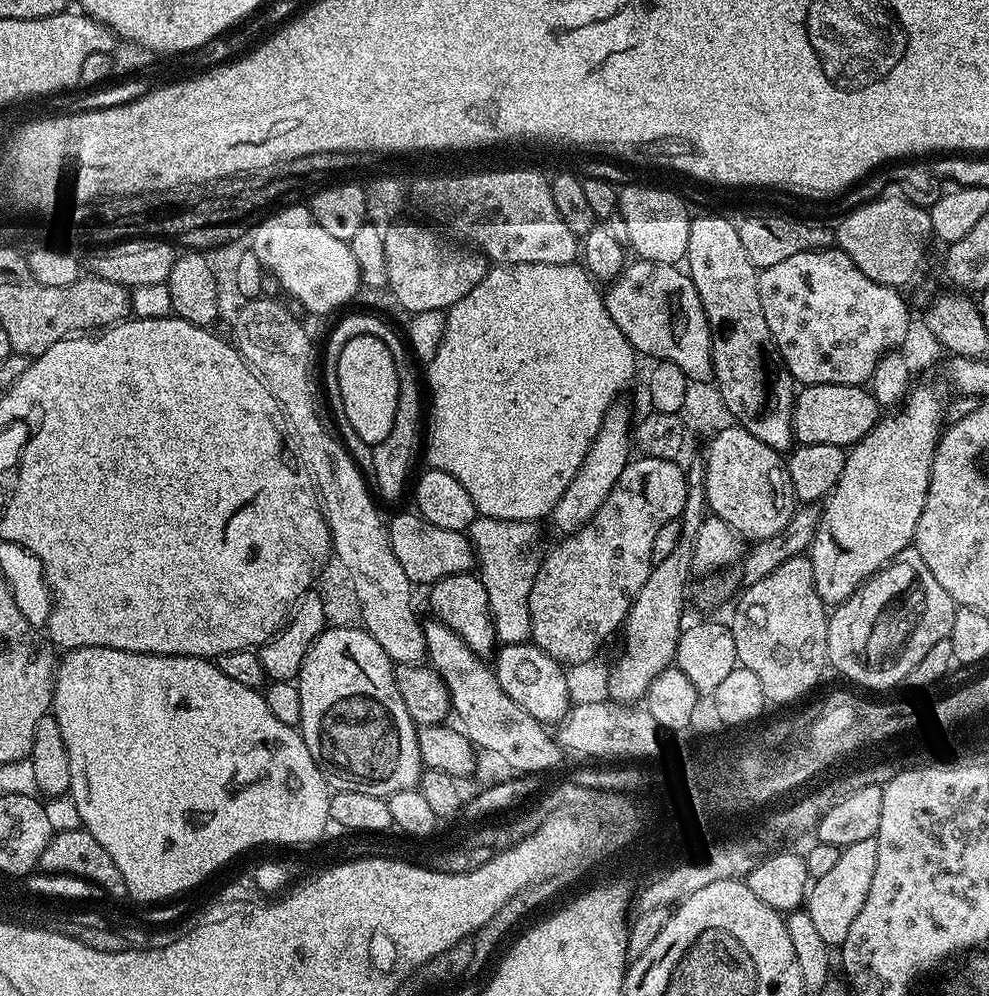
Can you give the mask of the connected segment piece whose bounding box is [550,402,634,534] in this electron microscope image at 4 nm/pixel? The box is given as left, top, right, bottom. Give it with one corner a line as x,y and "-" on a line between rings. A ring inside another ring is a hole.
617,402
608,408
602,420
602,426
570,486
562,494
562,498
553,506
550,513
550,521
560,534
577,532
594,514
598,514
598,506
606,502
610,490
614,490
614,482
626,470
628,461
634,452
634,416
623,402

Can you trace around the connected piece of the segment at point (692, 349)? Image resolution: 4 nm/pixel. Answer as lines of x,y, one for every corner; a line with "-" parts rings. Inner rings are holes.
633,259
620,273
615,282
607,285
603,293
604,305
614,318
614,322
622,330
622,334
630,342
630,346
641,357
653,356
653,361
674,362
678,370
687,376
689,381
713,379
712,374
712,331
708,325
708,315
702,308
702,298
698,298
698,290
694,286
687,271
675,264
655,264
649,260

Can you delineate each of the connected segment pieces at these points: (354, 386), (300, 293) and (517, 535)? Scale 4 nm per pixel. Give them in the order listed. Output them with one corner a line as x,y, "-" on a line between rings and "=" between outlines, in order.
370,334
350,338
350,342
342,346
342,354
338,357
337,374
347,421
354,426
355,433
363,442
371,446
382,444
386,434
394,430
394,414
398,410
400,385
398,370
394,366
390,350
386,350
386,342
382,342
380,336
=
304,206
304,208
284,208
281,212
276,212
273,216
268,216
256,228
256,233
253,234
252,240
250,239
250,247
254,250
254,254
258,254
260,259
260,266
264,269
265,273
270,274
305,308
308,312
332,312
335,308
340,308
343,304
348,304
356,296
356,291
361,291
362,285
360,282
360,271
358,270
358,262
354,262
354,254
350,250
347,240
339,240
333,238
327,230
322,230
322,226
318,226
318,222
312,216
311,207
=
477,515
467,530
467,537
476,550
478,575
486,586
490,614
494,622
496,639
501,645
527,644
531,641
530,590
538,567
537,561
524,560
519,564
520,552
528,552
536,540
537,525
530,520
503,520
493,516

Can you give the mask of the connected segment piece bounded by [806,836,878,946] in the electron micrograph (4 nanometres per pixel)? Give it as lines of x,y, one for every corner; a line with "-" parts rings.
871,836
863,842
854,842
850,846
840,849
838,862
826,874
811,881
806,897
806,911
810,914
815,928
818,929
822,942
826,942
830,946
839,946
846,942
846,934
850,934
850,925
854,922
854,918
858,918
858,914
866,902
866,894
870,894
870,885
877,866
878,842
875,836

